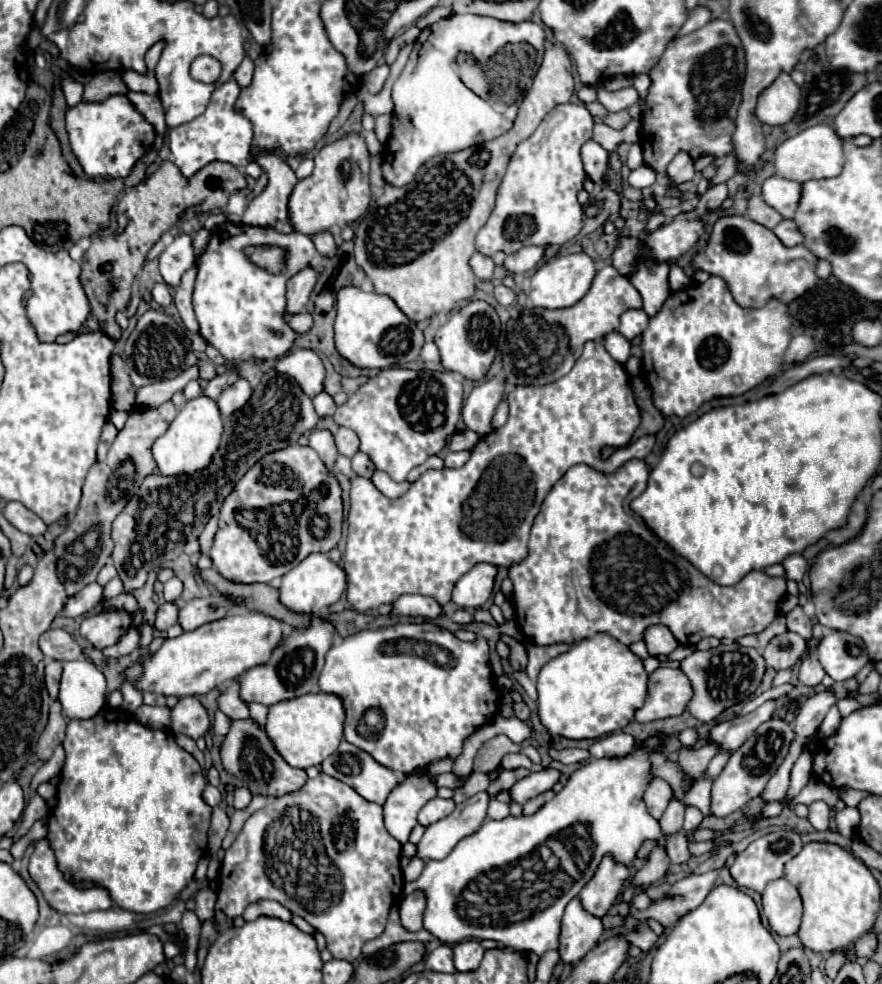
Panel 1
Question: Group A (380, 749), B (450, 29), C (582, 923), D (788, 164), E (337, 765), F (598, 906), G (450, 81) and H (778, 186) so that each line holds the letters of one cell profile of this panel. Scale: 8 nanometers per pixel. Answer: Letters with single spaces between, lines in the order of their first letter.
A
B G
C
D
E
F
H

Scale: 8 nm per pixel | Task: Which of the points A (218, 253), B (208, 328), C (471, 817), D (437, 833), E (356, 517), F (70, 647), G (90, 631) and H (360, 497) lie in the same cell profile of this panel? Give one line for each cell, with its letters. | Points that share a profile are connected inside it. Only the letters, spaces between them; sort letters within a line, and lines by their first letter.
A B
C D
E H
F
G

